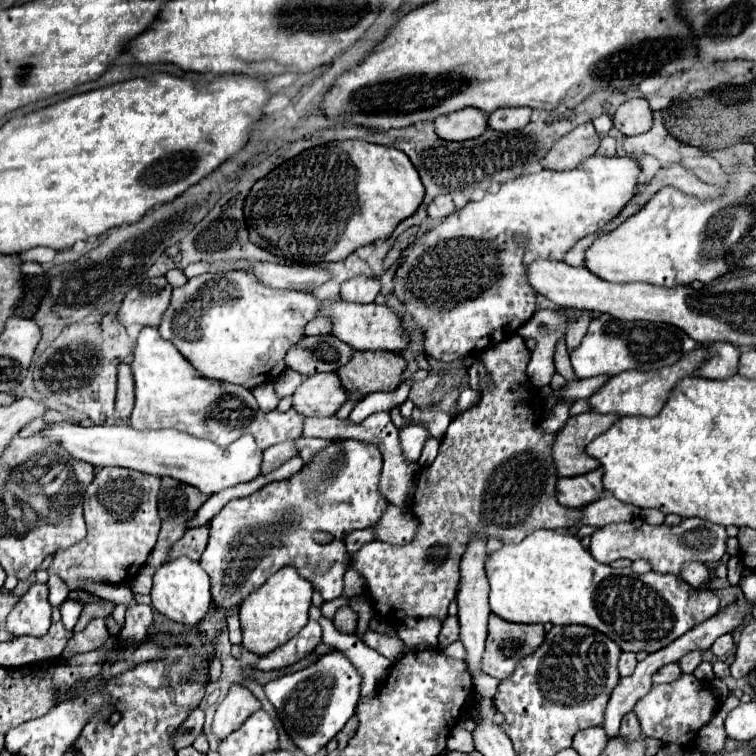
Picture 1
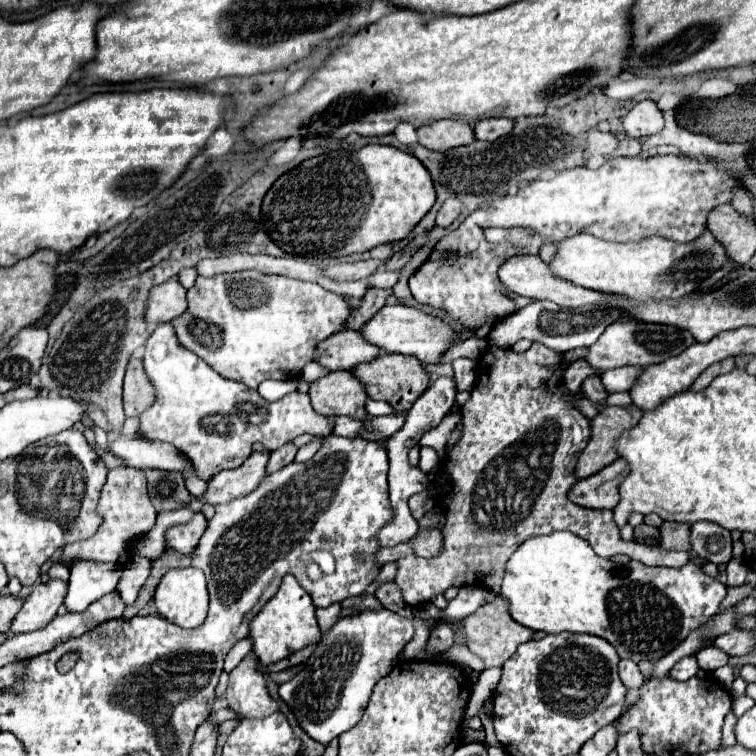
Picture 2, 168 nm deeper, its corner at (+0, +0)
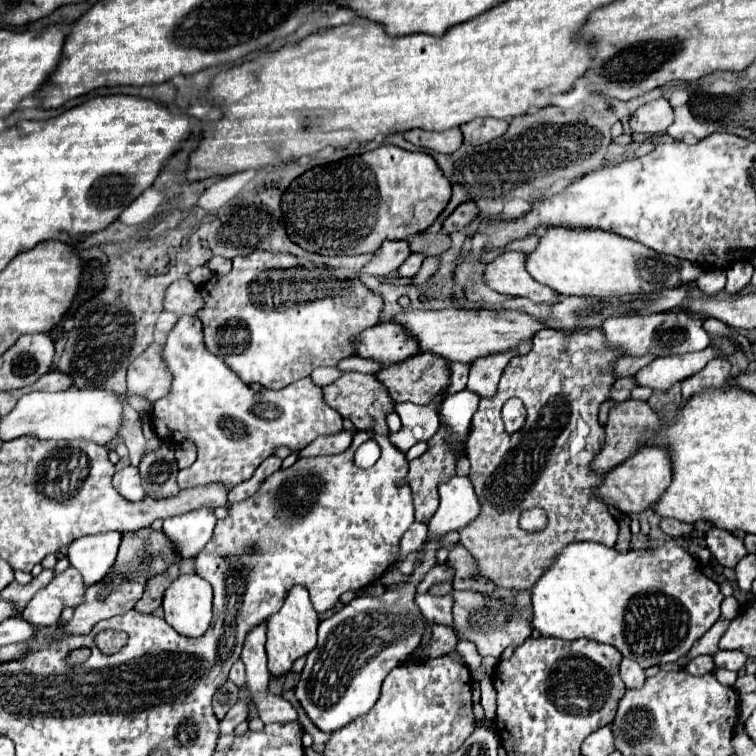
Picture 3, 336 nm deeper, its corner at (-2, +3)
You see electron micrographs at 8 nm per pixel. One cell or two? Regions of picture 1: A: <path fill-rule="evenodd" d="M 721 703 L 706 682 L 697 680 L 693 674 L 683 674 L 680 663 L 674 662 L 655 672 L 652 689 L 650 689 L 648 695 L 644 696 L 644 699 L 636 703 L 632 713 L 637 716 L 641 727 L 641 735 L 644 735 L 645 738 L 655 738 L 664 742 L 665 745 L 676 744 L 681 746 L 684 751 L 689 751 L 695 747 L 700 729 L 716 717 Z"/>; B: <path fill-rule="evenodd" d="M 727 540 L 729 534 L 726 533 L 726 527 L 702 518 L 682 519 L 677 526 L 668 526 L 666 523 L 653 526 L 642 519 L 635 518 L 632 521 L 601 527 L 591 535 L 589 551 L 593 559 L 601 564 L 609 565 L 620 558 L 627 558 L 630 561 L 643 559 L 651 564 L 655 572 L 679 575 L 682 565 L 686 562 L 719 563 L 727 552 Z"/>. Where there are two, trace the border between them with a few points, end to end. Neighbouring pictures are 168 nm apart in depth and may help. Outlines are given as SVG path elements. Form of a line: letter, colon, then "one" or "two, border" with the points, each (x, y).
A: two, border (683, 675), (673, 681), (653, 684)
B: one

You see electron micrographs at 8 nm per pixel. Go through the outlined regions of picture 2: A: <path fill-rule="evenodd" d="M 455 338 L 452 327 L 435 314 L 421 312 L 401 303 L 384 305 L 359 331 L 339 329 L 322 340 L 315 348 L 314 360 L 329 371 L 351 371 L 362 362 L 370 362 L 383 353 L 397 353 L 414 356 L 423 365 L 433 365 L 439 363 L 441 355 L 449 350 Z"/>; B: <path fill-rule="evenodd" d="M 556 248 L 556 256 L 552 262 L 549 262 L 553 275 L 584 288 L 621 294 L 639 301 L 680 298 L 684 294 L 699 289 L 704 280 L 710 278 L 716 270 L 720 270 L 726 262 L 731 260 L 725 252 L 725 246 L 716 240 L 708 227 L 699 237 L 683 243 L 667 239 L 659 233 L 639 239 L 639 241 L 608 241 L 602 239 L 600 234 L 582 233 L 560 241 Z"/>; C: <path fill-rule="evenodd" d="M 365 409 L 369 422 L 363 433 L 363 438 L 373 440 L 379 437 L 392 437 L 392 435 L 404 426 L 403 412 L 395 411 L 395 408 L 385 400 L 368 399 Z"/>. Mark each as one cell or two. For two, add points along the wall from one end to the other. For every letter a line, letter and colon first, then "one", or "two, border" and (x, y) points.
A: two, border (359, 331), (369, 343), (372, 343), (383, 352)
B: one
C: two, border (394, 410), (391, 414), (371, 416), (369, 418)

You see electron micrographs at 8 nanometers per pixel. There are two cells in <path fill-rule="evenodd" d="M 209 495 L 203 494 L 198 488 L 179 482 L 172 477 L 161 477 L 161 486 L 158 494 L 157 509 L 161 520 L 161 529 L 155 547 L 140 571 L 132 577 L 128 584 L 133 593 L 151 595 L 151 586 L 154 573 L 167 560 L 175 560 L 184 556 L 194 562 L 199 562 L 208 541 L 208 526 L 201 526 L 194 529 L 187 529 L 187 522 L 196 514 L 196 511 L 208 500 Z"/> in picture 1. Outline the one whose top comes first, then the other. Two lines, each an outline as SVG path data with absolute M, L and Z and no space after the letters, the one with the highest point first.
M161 477L161 486L158 494L157 509L161 520L161 529L155 547L150 555L147 556L146 562L140 568L140 571L132 577L128 584L133 593L151 595L151 586L153 583L154 573L162 564L169 559L169 551L172 544L180 540L187 530L187 522L196 514L196 511L208 500L209 495L203 494L198 488L179 482L172 477Z
M208 526L187 529L180 540L177 540L169 551L169 559L175 560L184 556L194 562L199 562L208 541Z

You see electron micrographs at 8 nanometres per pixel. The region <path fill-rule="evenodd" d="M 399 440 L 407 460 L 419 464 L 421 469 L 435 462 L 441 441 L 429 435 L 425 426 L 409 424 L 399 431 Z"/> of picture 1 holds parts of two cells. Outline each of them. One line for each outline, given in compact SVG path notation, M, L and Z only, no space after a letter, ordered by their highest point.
M419 423L409 424L406 428L399 431L400 445L402 445L407 460L412 463L418 463L420 455L422 455L424 443L426 443L428 437L428 430Z
M429 435L428 440L424 443L424 448L422 449L422 455L420 455L420 459L418 463L421 469L430 466L435 462L436 457L439 452L441 441L436 441L432 435Z

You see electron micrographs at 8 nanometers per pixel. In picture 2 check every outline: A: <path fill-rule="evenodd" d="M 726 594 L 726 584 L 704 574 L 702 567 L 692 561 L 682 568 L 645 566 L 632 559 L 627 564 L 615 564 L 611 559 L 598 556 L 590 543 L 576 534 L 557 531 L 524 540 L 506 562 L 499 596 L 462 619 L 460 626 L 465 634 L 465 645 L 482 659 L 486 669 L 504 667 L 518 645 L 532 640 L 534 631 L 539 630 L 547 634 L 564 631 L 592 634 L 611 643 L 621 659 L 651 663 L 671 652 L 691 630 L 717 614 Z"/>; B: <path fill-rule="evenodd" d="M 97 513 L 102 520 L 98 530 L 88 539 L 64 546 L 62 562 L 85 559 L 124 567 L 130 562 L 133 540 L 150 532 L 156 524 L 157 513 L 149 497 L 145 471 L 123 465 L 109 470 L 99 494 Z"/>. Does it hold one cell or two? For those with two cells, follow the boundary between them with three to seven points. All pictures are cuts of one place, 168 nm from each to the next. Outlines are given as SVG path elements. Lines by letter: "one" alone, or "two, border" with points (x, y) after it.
A: two, border (499, 595), (507, 602), (509, 615), (517, 623), (533, 631)
B: one

